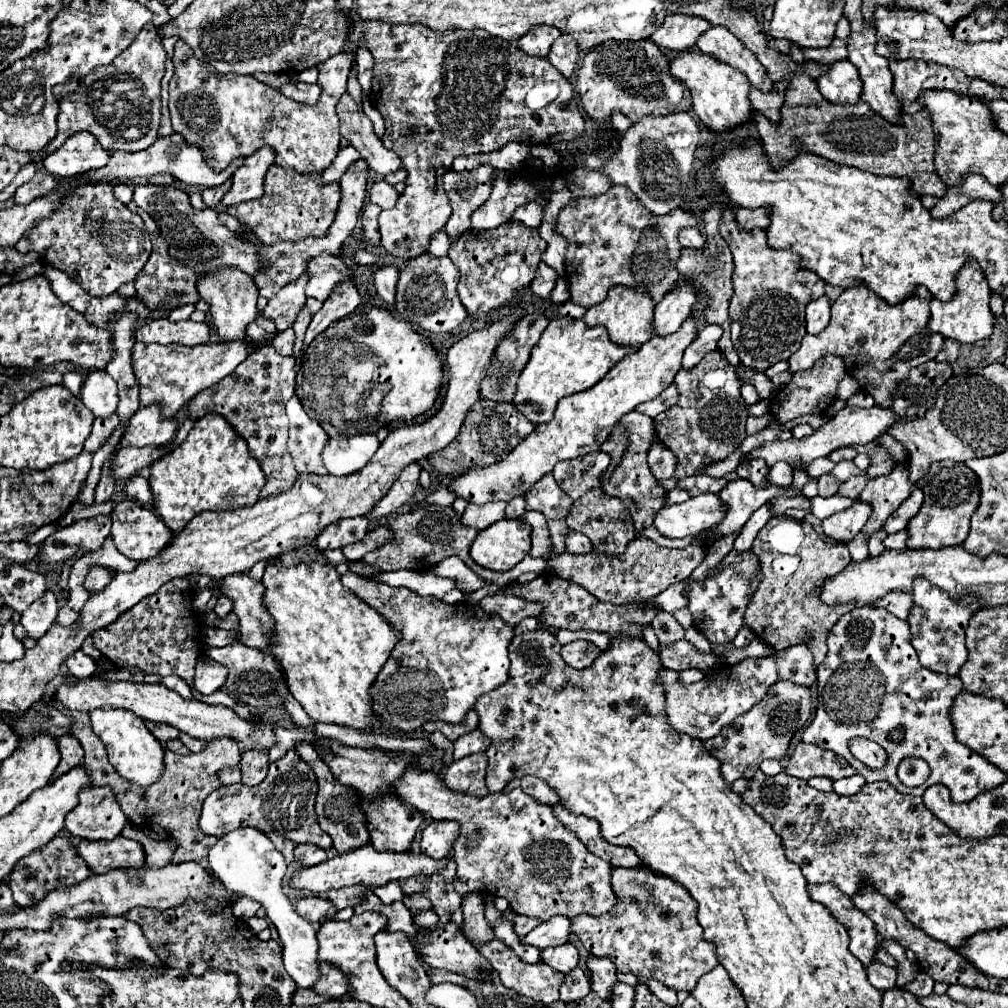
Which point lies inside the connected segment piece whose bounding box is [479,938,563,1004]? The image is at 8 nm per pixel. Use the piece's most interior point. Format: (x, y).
(537, 981)

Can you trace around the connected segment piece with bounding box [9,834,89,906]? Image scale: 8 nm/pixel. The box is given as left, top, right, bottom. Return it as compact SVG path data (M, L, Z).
M55 836L47 846L41 850L35 850L33 854L21 858L13 872L9 888L13 892L13 898L19 906L31 906L33 902L39 902L49 890L55 890L57 886L73 886L83 882L89 876L89 868L81 858L77 858L75 846L69 842L67 836Z

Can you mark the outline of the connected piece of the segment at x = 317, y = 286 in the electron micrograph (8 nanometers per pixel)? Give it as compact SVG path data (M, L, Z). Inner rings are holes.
M319 254L307 262L305 274L309 276L307 296L317 298L319 302L325 302L333 286L341 282L341 278L349 278L353 272L339 256Z

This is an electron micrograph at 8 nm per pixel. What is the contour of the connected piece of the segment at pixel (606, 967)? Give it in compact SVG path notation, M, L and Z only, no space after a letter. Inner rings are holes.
M589 958L587 966L591 970L591 988L593 992L597 992L599 998L603 998L605 1002L611 1002L611 994L613 994L613 986L617 984L617 970L613 966L611 960L607 958Z

